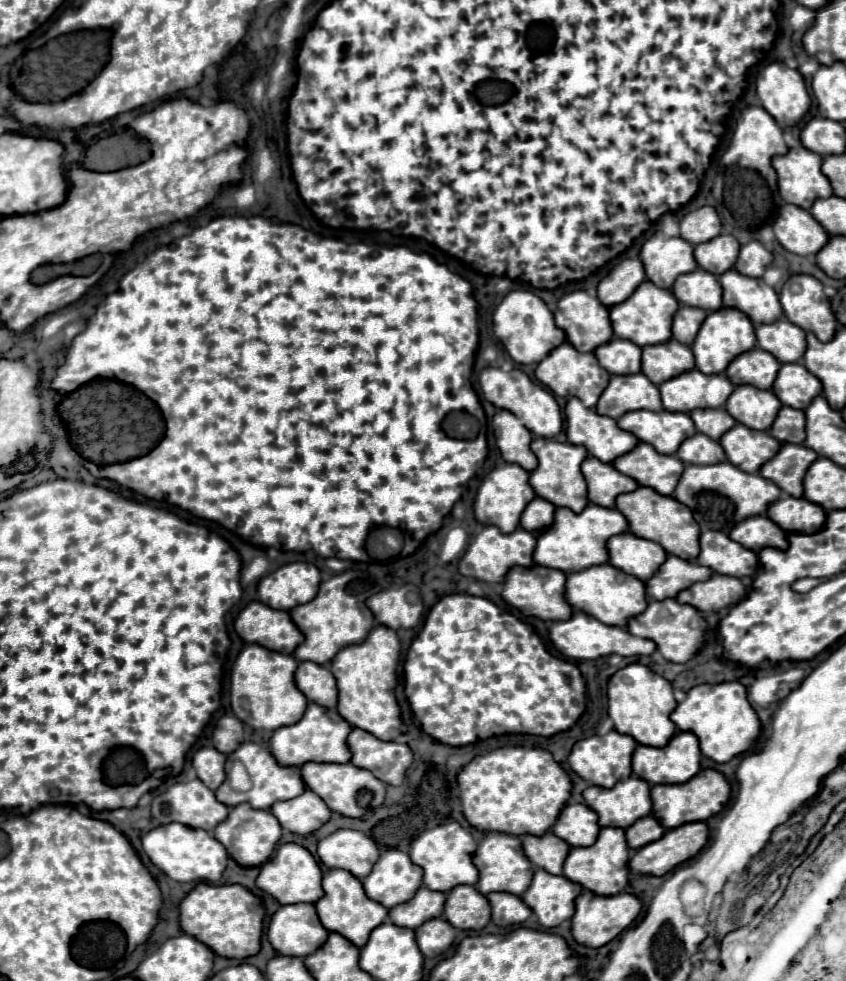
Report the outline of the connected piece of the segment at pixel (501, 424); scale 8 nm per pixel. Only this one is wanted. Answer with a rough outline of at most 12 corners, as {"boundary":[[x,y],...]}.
{"boundary":[[510,411],[492,429],[504,461],[526,471],[538,465],[532,433]]}

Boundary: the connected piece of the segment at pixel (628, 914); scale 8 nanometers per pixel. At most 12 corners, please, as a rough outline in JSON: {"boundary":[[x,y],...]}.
{"boundary":[[628,893],[576,897],[572,937],[598,949],[638,917]]}

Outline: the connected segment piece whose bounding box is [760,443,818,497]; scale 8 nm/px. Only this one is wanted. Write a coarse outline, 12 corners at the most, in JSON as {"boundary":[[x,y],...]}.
{"boundary":[[782,443],[760,475],[802,497],[802,477],[818,455]]}

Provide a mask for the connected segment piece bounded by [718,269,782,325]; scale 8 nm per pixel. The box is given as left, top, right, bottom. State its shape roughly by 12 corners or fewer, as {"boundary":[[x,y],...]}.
{"boundary":[[734,269],[718,277],[724,307],[752,323],[782,315],[778,295],[762,279]]}

